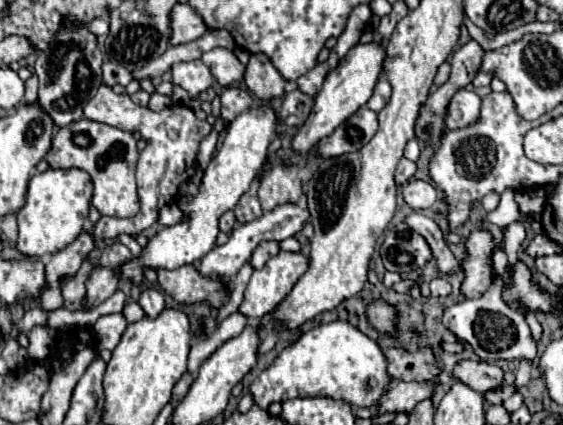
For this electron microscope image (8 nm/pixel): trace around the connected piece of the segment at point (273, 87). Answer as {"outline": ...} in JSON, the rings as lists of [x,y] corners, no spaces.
{"outline":[[[262,53],[250,55],[250,61],[246,65],[246,75],[244,81],[248,89],[258,97],[258,99],[274,99],[284,95],[284,85],[286,79],[276,71],[276,67],[270,63],[270,59]]]}

